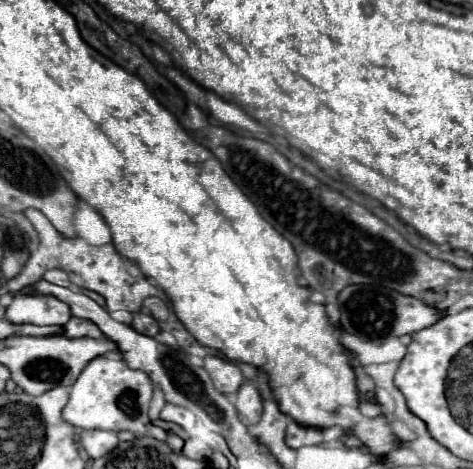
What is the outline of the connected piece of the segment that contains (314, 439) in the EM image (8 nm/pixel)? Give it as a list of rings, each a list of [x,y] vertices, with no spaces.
[[[294,421],[288,423],[288,429],[286,429],[286,445],[288,447],[300,449],[304,445],[320,445],[320,443],[322,443],[322,431],[302,427]]]

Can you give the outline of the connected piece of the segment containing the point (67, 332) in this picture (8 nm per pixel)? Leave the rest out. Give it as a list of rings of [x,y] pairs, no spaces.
[[[72,317],[64,327],[62,327],[62,335],[68,337],[68,339],[80,339],[80,337],[92,337],[92,339],[100,339],[102,333],[100,329],[86,321],[86,319],[78,319],[78,317]]]

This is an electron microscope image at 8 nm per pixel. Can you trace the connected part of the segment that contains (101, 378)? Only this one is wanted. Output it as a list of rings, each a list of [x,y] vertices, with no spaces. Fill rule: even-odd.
[[[100,355],[84,367],[76,383],[70,387],[70,399],[62,409],[62,417],[78,429],[128,429],[136,435],[152,435],[160,441],[166,441],[166,431],[154,427],[148,419],[148,403],[152,399],[152,391],[154,385],[144,371],[130,369],[122,359]]]

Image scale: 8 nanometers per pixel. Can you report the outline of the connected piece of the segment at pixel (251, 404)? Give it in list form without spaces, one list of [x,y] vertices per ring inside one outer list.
[[[244,383],[238,393],[236,393],[236,401],[234,401],[240,419],[246,425],[254,425],[260,421],[262,417],[262,397],[258,393],[258,389],[252,383]]]

